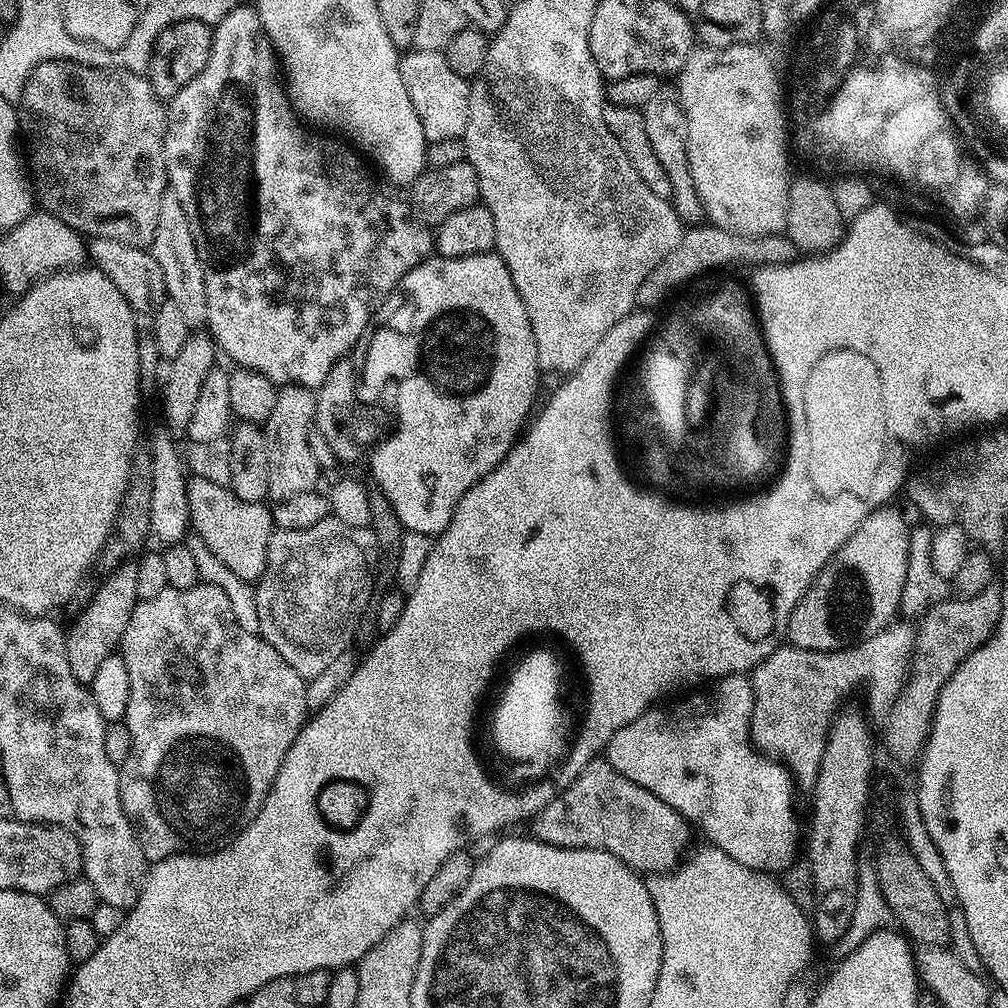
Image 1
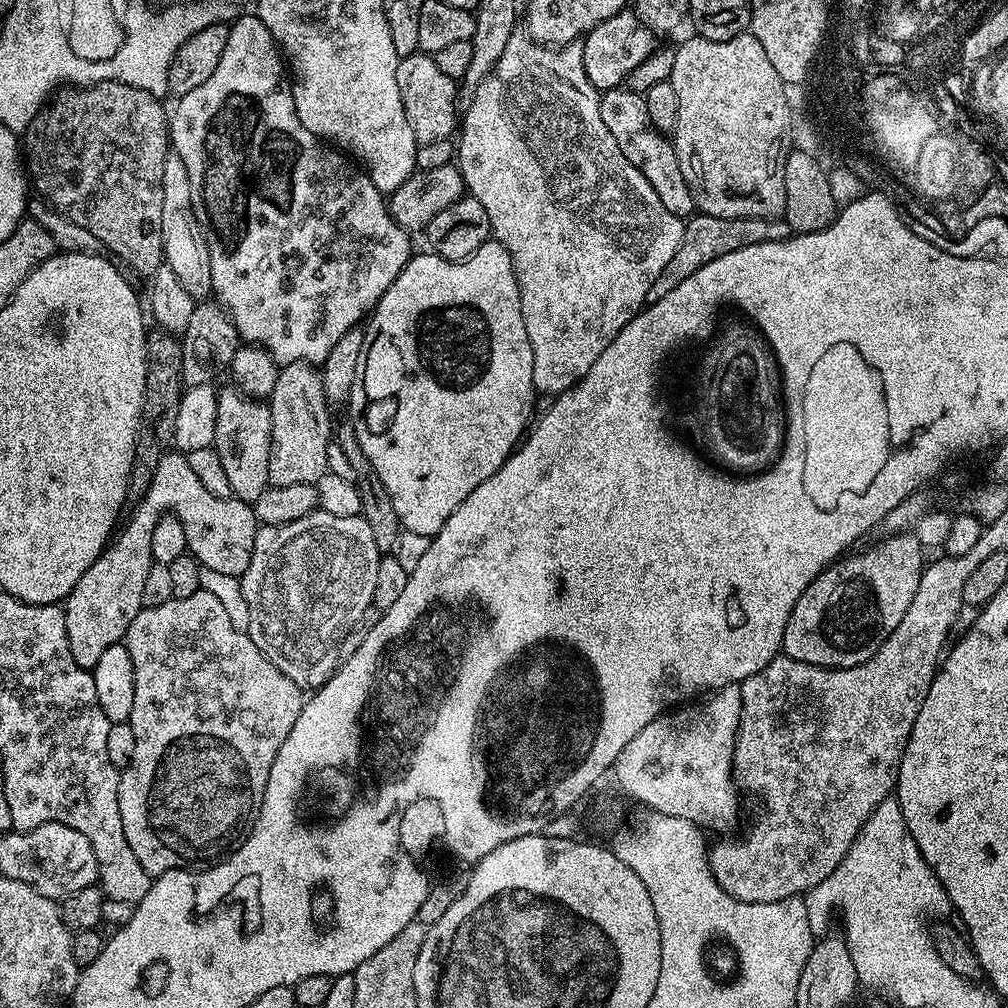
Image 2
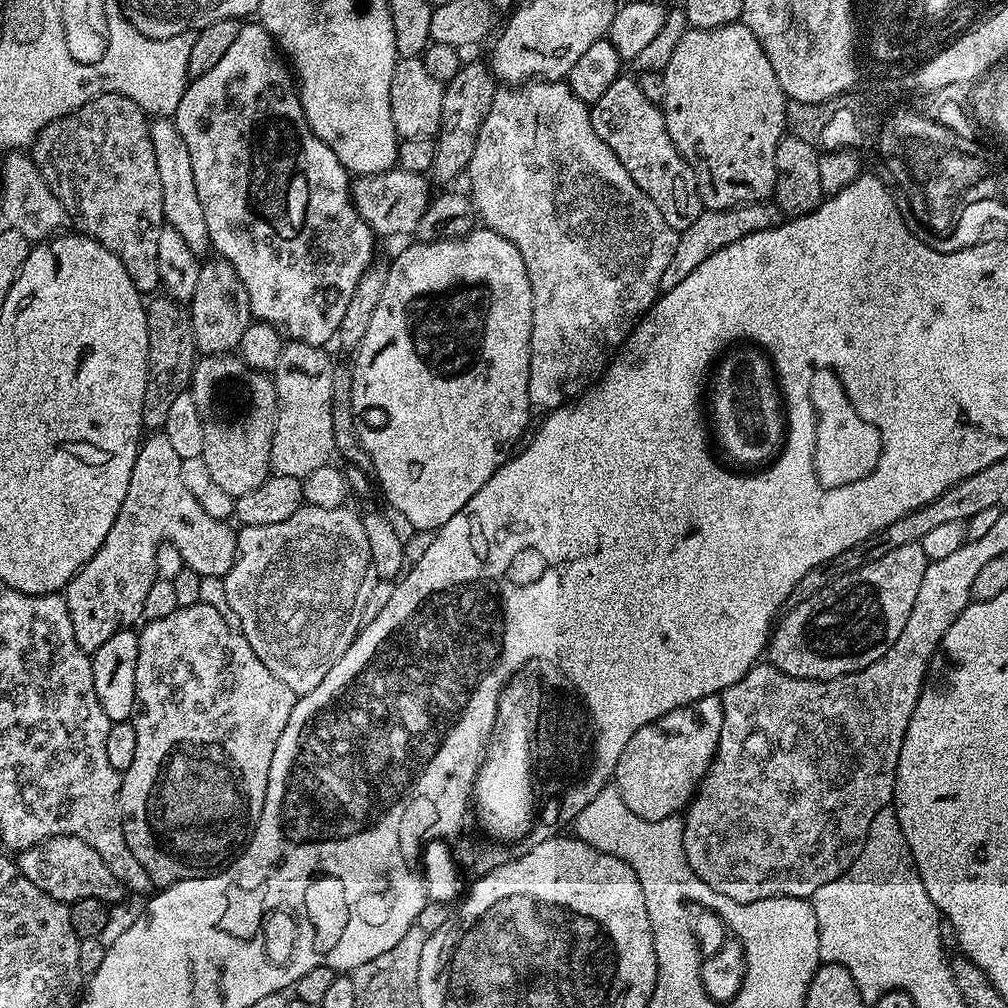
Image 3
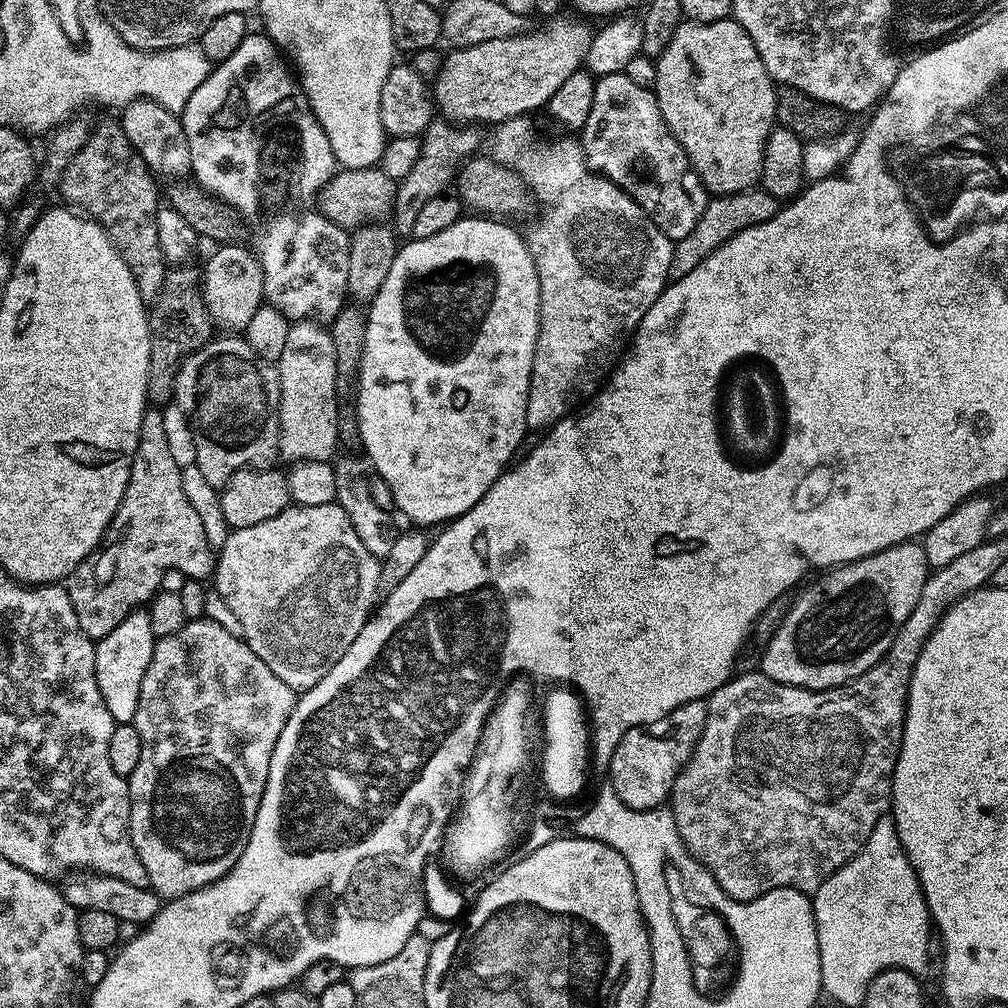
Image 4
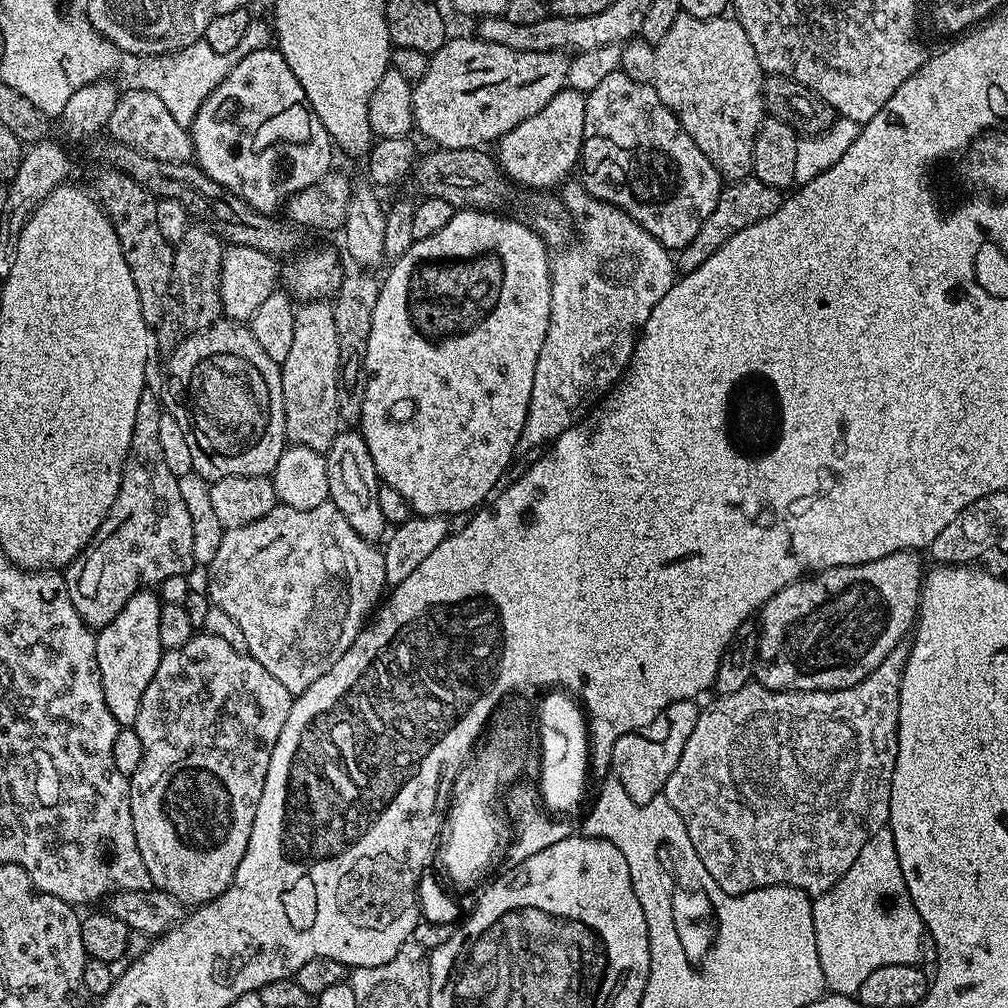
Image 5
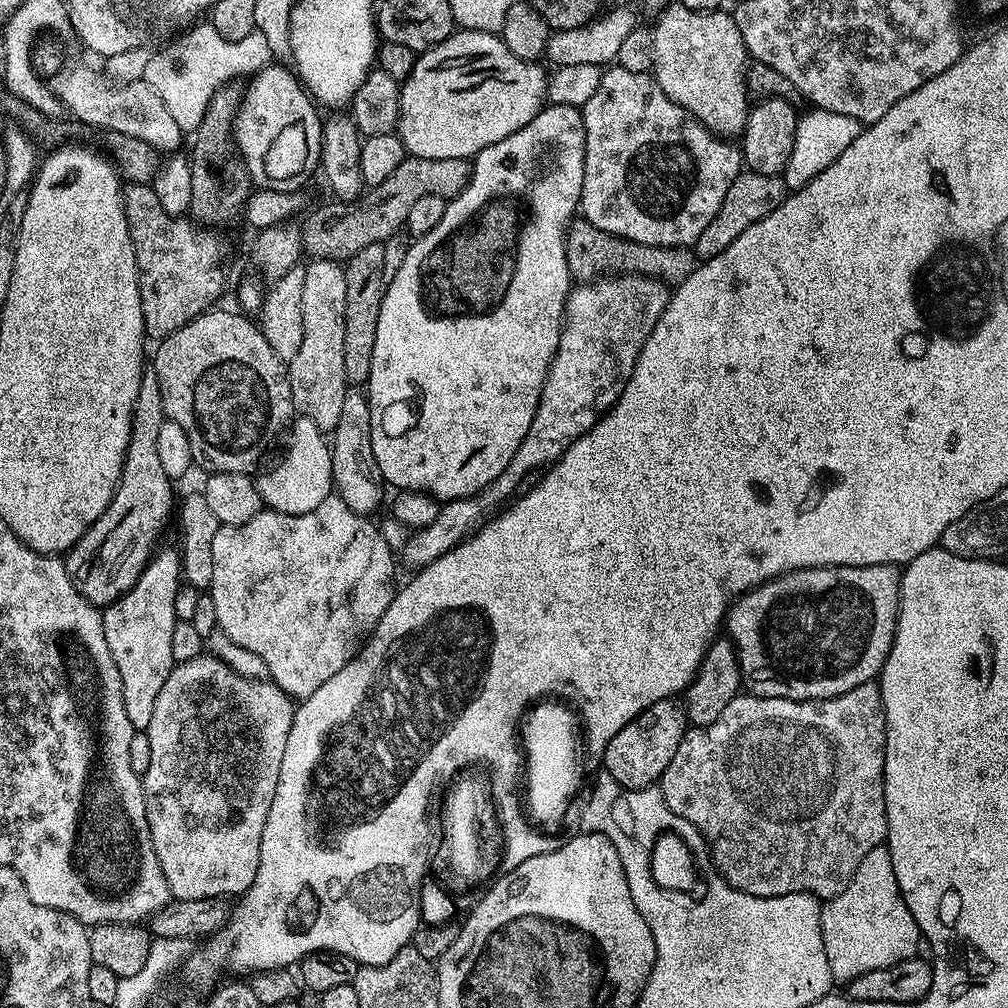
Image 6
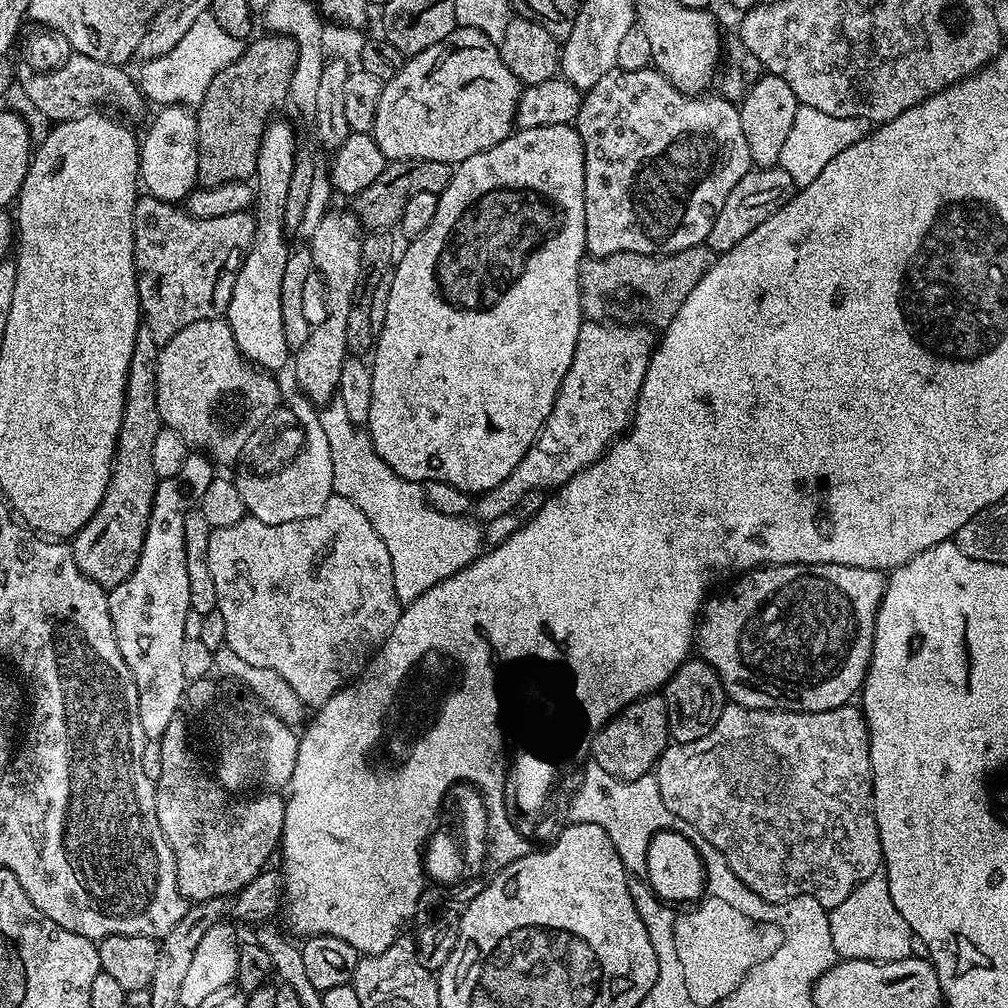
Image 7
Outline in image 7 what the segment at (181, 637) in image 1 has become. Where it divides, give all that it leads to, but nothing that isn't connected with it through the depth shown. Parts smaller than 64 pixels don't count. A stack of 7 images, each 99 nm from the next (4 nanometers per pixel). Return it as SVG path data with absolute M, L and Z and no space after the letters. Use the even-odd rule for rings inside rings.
M173 719L170 726L166 726L166 734L159 739L162 746L162 774L154 782L158 826L162 826L162 834L166 834L166 842L174 854L178 890L185 900L197 902L228 898L247 888L252 879L269 867L268 859L277 855L284 825L285 797L279 791L264 790L241 798L222 787L209 773L208 777L195 750L188 745L188 728L181 720Z

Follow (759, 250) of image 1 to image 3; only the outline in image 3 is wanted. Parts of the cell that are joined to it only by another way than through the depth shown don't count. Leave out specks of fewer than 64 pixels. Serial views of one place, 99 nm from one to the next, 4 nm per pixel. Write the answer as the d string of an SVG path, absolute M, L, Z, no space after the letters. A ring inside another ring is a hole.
M774 202L744 204L741 208L726 210L709 208L701 212L700 217L685 232L678 235L678 246L674 246L674 258L670 258L670 263L666 265L666 271L660 279L661 293L674 290L674 286L684 281L700 263L706 262L710 254L718 254L718 250L730 246L730 242L738 242L738 238L746 238L746 234L758 234L758 230L777 228L785 219L783 210Z

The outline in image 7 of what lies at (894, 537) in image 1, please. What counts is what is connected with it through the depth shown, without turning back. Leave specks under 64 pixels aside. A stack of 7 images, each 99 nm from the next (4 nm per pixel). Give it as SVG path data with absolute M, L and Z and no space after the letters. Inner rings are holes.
M769 564L753 568L751 572L741 575L729 592L707 601L702 609L702 619L694 637L699 659L704 660L720 676L725 697L731 703L741 704L747 708L781 708L787 712L821 712L834 710L849 703L852 695L859 693L864 687L864 679L870 666L872 647L874 646L874 630L880 603L884 597L886 576L875 568L859 568L858 566L842 566L841 564Z

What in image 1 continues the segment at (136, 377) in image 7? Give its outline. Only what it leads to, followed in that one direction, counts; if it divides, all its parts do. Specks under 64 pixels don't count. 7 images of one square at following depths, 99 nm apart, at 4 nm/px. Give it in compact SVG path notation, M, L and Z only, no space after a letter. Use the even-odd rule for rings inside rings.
M192 476L188 480L188 505L190 506L190 528L193 533L223 562L238 578L255 582L263 572L268 571L268 543L274 531L272 508L267 503L242 502L238 494L232 492L229 486L218 486L218 482L210 482L201 476ZM125 562L103 579L100 589L89 598L88 605L81 610L80 617L73 622L72 629L67 629L64 637L70 674L74 674L78 682L89 686L94 682L94 674L102 666L103 660L113 656L119 649L122 634L126 634L130 614L134 614L138 600L138 570L135 563Z

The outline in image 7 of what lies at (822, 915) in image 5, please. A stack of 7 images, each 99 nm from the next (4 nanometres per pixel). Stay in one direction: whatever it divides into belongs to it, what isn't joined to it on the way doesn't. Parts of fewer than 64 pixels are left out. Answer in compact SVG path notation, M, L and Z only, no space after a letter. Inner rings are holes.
M883 871L874 873L862 881L838 906L828 914L830 938L834 938L834 950L840 960L874 961L885 964L905 960L911 955L912 928L898 914L894 898L890 898L890 886Z

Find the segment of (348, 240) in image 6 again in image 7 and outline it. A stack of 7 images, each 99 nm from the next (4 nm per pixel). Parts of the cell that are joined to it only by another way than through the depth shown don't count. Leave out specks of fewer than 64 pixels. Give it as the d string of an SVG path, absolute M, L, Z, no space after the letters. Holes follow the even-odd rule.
M394 160L389 162L366 186L366 190L359 192L354 198L354 213L361 225L368 230L392 230L399 225L402 210L406 202L414 194L434 194L439 196L450 182L454 168L446 162L426 162L425 160Z

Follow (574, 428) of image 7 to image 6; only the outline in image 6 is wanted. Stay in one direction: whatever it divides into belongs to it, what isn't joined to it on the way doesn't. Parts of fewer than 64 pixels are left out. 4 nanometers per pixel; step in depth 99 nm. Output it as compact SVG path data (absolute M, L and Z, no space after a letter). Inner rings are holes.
M617 274L591 282L581 283L568 293L568 301L564 307L564 328L560 332L558 350L552 359L546 382L542 386L542 398L538 402L538 410L534 414L534 422L530 422L528 437L518 446L518 454L510 458L510 466L473 496L461 500L449 500L441 503L438 518L425 528L417 528L404 541L402 564L411 570L419 570L430 566L442 554L457 548L463 540L478 528L483 528L493 516L497 515L501 506L507 505L517 495L516 487L531 474L535 468L547 469L560 459L561 454L569 448L582 434L590 431L600 421L604 413L609 412L618 402L626 382L630 382L630 374L634 374L634 366L638 362L638 354L642 354L642 346L646 346L646 338L654 330L658 318L668 305L669 289L661 281L651 276L635 274Z

